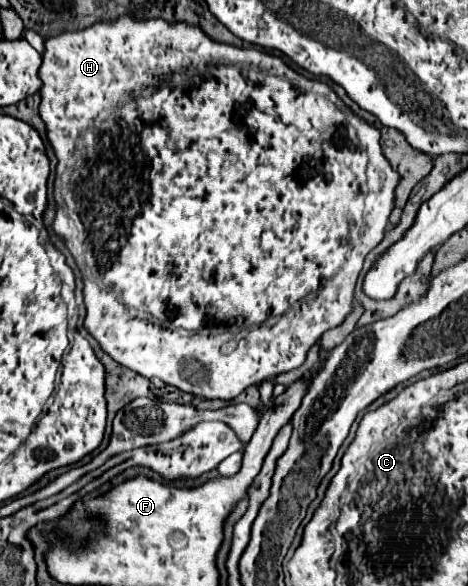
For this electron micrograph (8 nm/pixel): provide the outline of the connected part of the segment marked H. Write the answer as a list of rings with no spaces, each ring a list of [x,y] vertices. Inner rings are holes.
[[[119,17],[117,21],[97,23],[83,31],[59,33],[55,37],[49,37],[45,41],[43,65],[39,69],[39,77],[41,77],[39,111],[41,111],[41,119],[47,125],[47,137],[59,159],[57,173],[67,171],[67,163],[75,151],[73,163],[69,163],[69,175],[71,175],[69,193],[65,195],[69,217],[75,221],[75,235],[67,237],[69,239],[67,245],[85,281],[85,289],[83,289],[85,305],[87,305],[85,329],[97,339],[101,349],[109,353],[119,365],[143,377],[157,377],[197,397],[229,401],[249,385],[263,383],[269,377],[299,367],[305,361],[309,347],[317,343],[327,329],[339,325],[345,319],[345,315],[351,313],[355,281],[363,267],[365,255],[383,239],[387,215],[393,209],[393,189],[399,182],[399,174],[385,161],[380,144],[380,130],[373,125],[367,125],[363,119],[351,113],[327,85],[297,75],[279,57],[267,55],[257,49],[237,49],[233,45],[211,41],[203,31],[199,31],[199,27],[191,27],[185,23],[171,25],[165,23],[163,19],[137,21],[133,17]],[[175,73],[185,73],[185,77],[187,73],[189,75],[193,73],[191,75],[193,81],[177,81],[173,77]],[[95,119],[97,119],[97,127],[87,131]],[[213,325],[225,325],[225,327],[221,331],[201,331],[201,329],[211,329]]]

